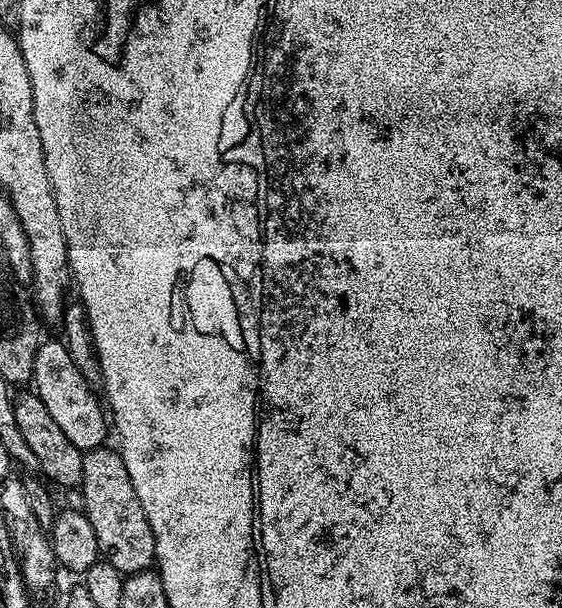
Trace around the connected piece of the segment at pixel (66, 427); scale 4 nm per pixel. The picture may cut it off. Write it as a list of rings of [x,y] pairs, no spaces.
[[[46,337],[39,343],[32,387],[40,397],[40,401],[44,401],[44,406],[56,420],[56,425],[60,425],[60,430],[68,437],[68,441],[72,441],[72,445],[76,445],[76,449],[85,453],[107,442],[107,412],[99,396],[98,399],[94,396],[95,388],[83,377],[80,369],[76,369],[76,361],[72,361],[72,353],[68,353],[66,344],[61,338]]]

